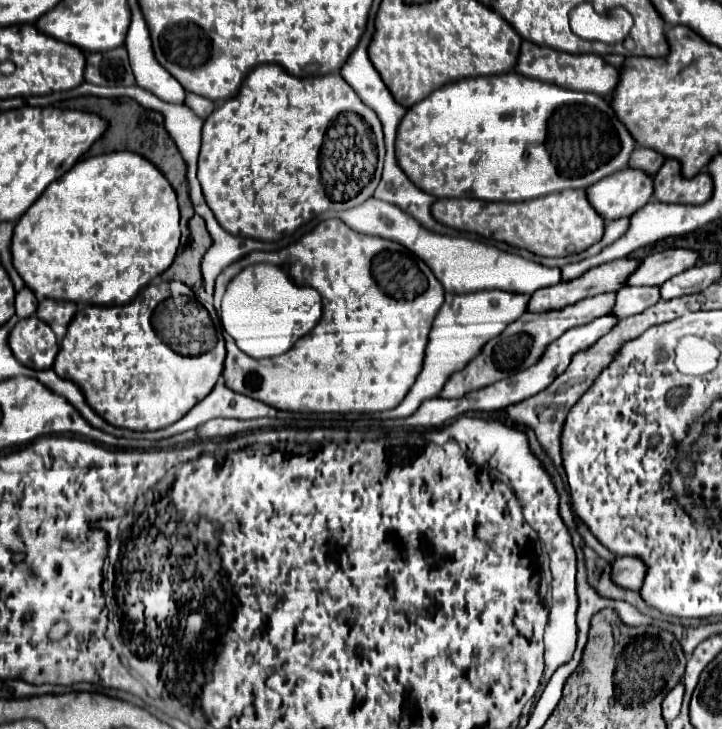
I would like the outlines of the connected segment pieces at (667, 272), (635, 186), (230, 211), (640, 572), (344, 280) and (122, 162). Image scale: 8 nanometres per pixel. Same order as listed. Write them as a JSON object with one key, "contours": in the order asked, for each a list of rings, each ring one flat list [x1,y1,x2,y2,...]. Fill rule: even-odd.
{"contours":[[[682,247,652,253,630,275,628,285,662,285,674,275,694,267,700,259,702,259,700,251,682,249]],[[626,167,586,189,592,207,606,219,634,215,654,195,654,179,642,169]],[[258,65,244,79,238,95,216,107,204,121,198,181,208,207,228,233,260,241,278,241,292,235,324,211,344,211,362,205,372,197,378,185,376,179,380,181,382,175,382,165,384,135,380,119,368,105,360,101,340,73,330,73,324,77,290,77,290,73,280,65],[340,113,356,113,362,117,374,137,356,141,358,145,354,143,354,147,332,147,330,141,326,147,328,129]],[[618,557,612,563,612,581,622,589,640,589,646,567,636,557]],[[340,219,322,221,296,243,296,251,288,247,276,251,276,255,276,259,270,259,270,253,260,253,260,261,280,263,296,283,316,289,322,295,324,313,316,329,308,337,300,337,284,357,256,361,240,353,236,345,226,345,228,355,222,373,226,387,274,409,298,413,376,413,396,407,422,369,428,331,444,303,444,289,430,267,402,245,356,233]],[[116,151,116,153,106,153,106,155,98,155,98,157,88,157,78,161,68,173,64,173,64,177,60,177,60,181,54,181,36,201,36,205,32,205,32,209,28,209,28,213,24,213,24,217,18,219,16,229,14,229,14,237,12,237,12,261,14,267,18,269,20,277,24,279,24,283,42,299,42,297,56,297,62,301,76,301,76,303,90,303,90,305,126,305,128,301,132,301,132,297,136,297,136,293,140,293,140,289,144,289,144,285,148,285,156,275,164,273,174,257,176,251,180,247,180,211,178,211,178,203,176,203,176,191,174,187,168,183,168,179,158,171,158,167,154,163,150,163,148,159,144,159,138,153,132,151]]]}

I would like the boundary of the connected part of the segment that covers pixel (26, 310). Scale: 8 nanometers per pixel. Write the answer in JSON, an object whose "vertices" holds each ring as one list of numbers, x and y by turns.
{"vertices":[[28,287,20,289,20,293,16,293,16,315,20,319,34,315,36,313,36,305,38,305,38,299]]}

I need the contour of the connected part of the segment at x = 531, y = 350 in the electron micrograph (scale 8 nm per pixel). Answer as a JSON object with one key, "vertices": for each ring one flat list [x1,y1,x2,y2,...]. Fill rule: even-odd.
{"vertices":[[600,293,596,297,588,297,582,299,578,303,566,305,564,309,556,309,556,311,544,311,544,313,530,313,526,311,518,321,514,321,512,325,508,325,508,329,504,329,504,333,500,333,498,337,494,337,492,341,486,343,486,349,480,351,480,355,476,359,470,361,470,365,466,365,462,371,454,373,448,383,444,385,440,397,448,397,448,399,458,399,474,389,482,389,486,385,492,385,500,379,506,379,522,369,532,367,534,363,538,363,538,359,542,357,544,349,548,347,548,343,552,343,554,339,558,339,564,331,578,327,578,325,586,325,592,319,610,313,612,305,616,303,616,293]]}

